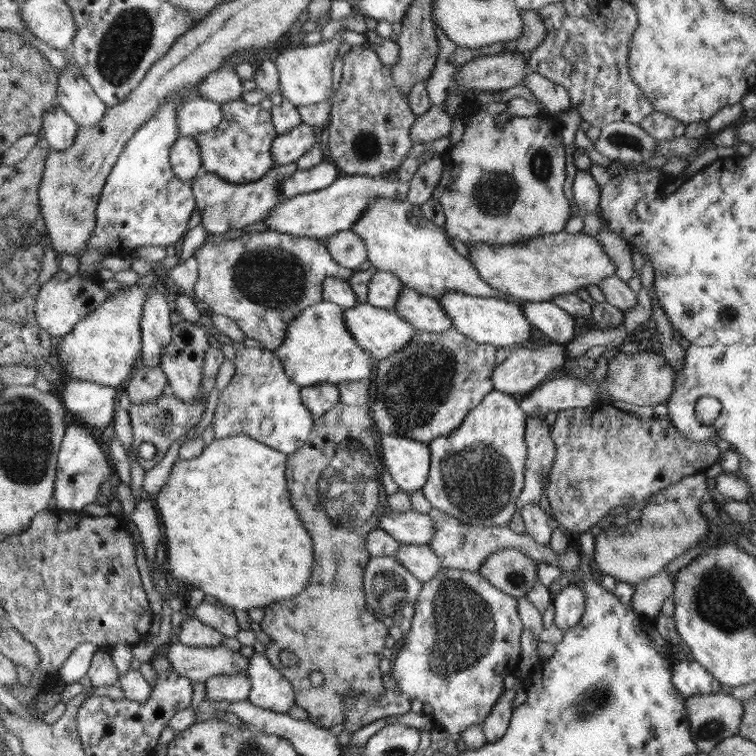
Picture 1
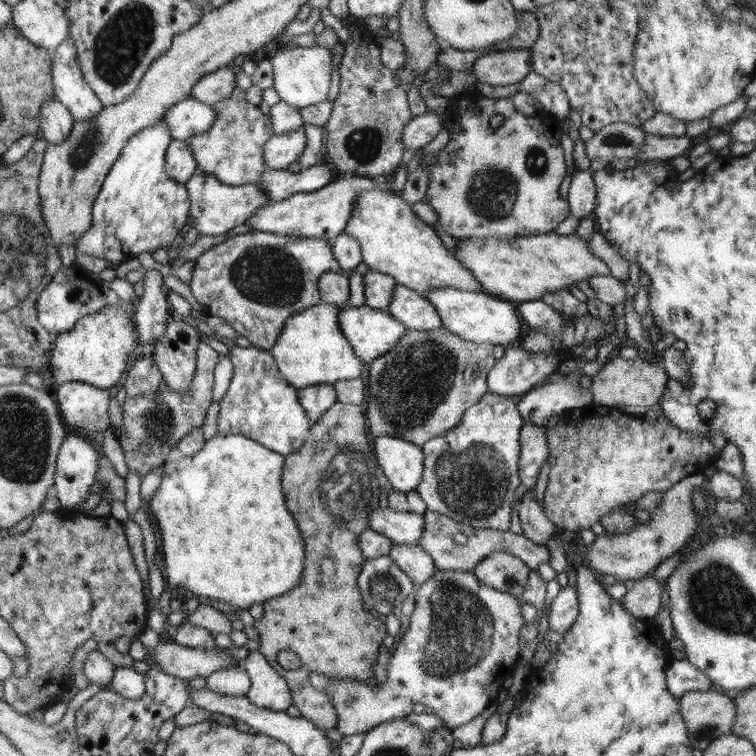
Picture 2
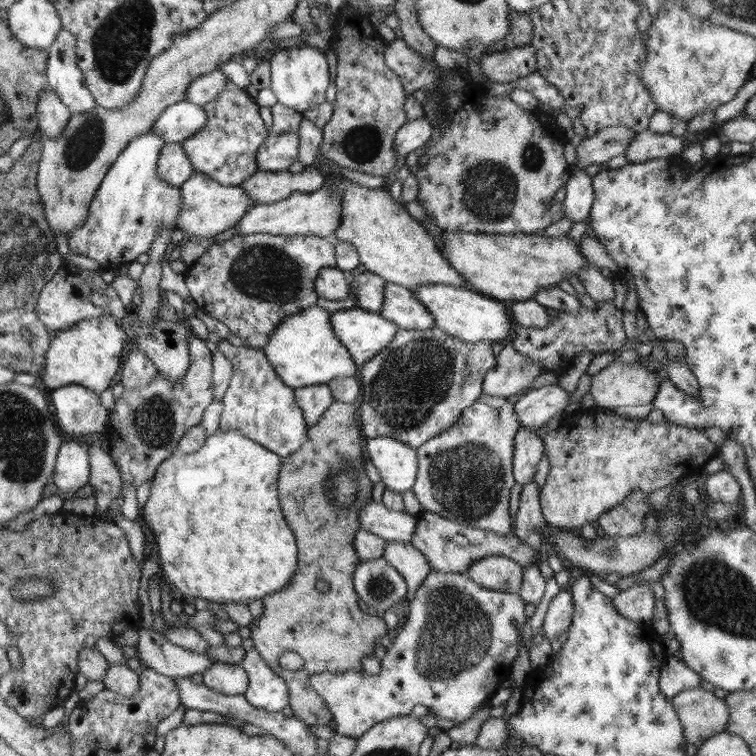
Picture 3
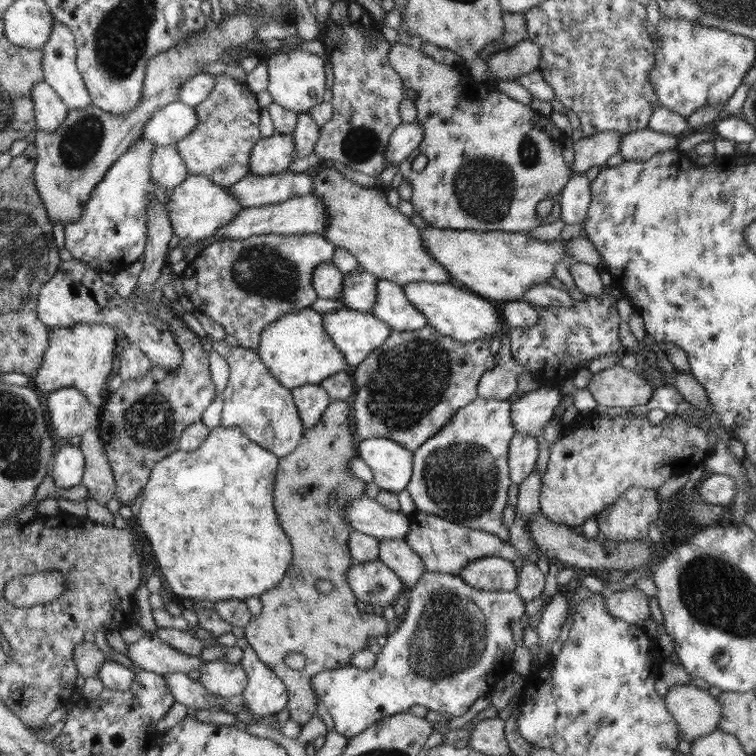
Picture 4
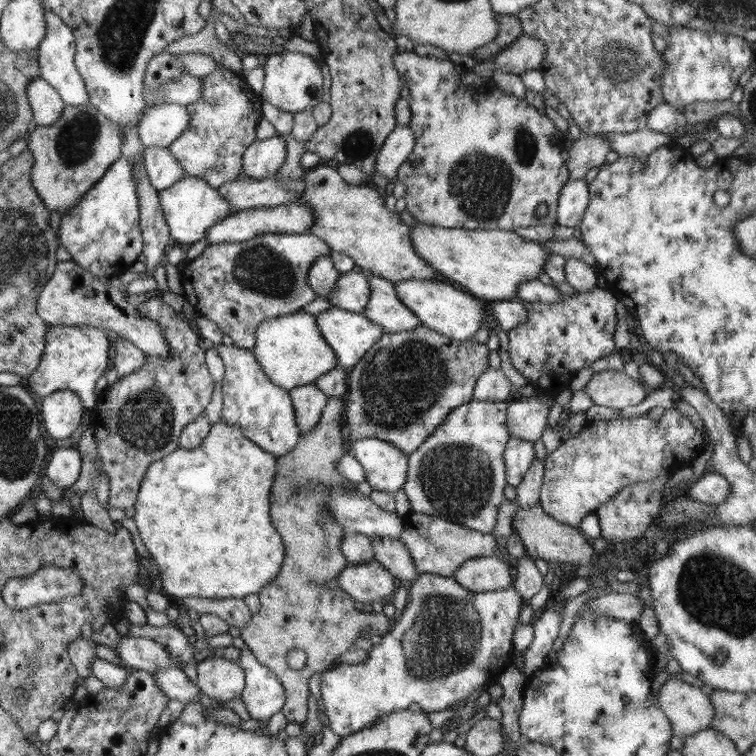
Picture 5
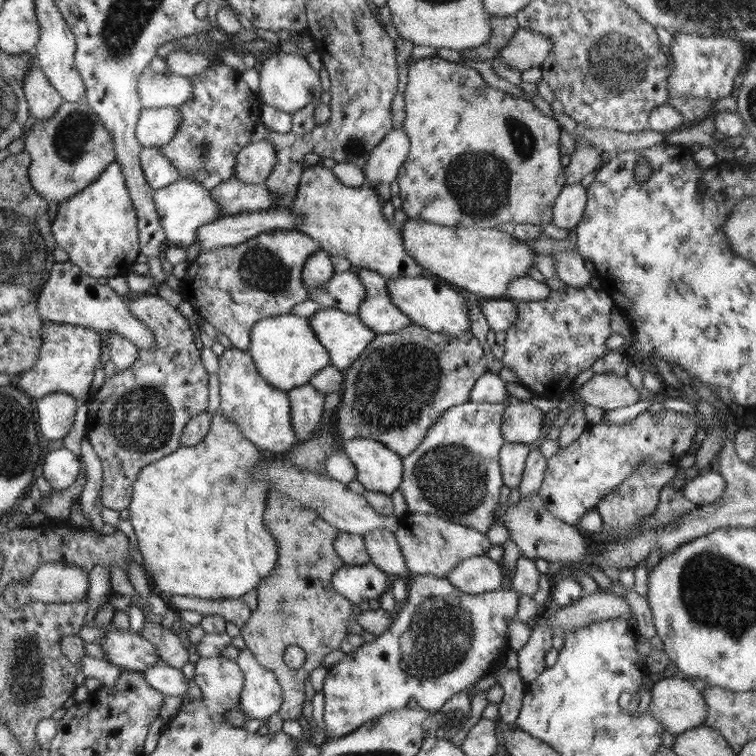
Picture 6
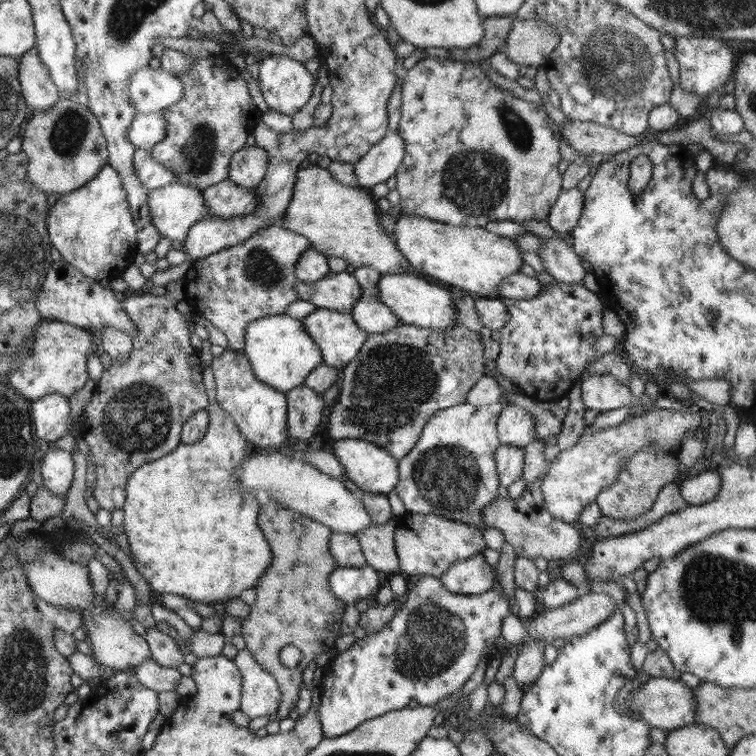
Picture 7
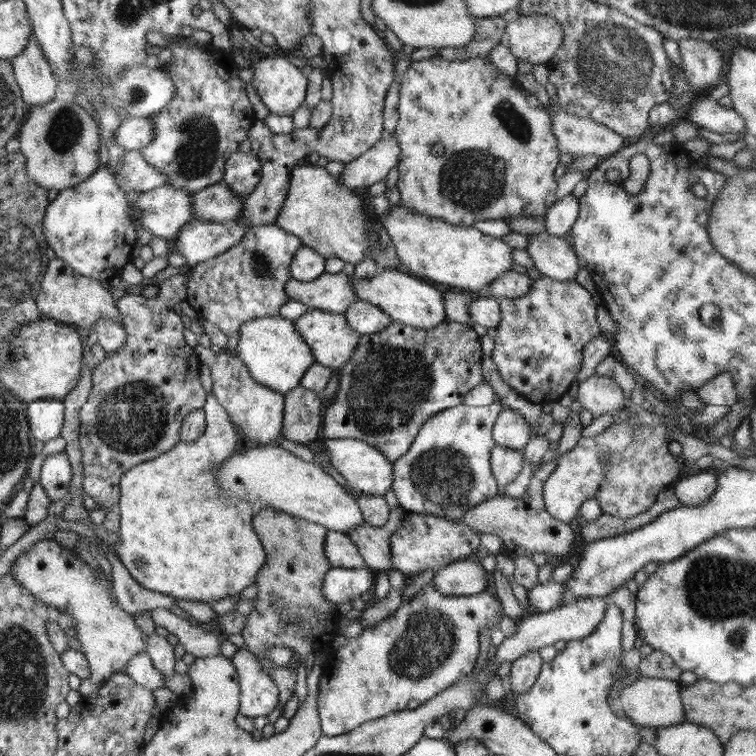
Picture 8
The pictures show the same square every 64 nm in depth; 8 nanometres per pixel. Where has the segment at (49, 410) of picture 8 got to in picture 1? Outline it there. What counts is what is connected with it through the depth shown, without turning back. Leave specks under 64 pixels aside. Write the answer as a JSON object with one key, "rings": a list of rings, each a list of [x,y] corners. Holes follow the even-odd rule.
{"rings":[[[71,378],[64,385],[62,403],[68,418],[78,419],[92,430],[111,429],[119,390],[117,387]]]}

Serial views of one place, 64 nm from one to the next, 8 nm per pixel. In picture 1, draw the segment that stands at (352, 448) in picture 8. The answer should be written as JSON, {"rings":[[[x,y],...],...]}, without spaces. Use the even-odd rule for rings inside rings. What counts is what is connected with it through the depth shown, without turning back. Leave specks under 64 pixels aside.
{"rings":[[[382,435],[384,465],[398,488],[413,493],[421,490],[430,472],[430,445],[400,435]]]}

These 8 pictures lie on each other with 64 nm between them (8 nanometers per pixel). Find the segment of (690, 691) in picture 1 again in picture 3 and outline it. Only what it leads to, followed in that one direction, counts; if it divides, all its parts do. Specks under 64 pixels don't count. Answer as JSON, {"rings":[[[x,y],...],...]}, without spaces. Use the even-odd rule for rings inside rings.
{"rings":[[[668,656],[664,665],[660,666],[660,690],[672,699],[683,690],[690,688],[700,689],[702,677],[696,671],[690,669],[682,659],[674,656]]]}

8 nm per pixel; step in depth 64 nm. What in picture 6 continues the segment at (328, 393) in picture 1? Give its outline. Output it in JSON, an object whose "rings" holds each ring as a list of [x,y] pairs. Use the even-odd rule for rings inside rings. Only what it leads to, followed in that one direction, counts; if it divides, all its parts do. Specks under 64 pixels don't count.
{"rings":[[[306,383],[287,391],[287,395],[290,399],[292,430],[298,439],[305,441],[321,424],[325,394],[310,383]]]}

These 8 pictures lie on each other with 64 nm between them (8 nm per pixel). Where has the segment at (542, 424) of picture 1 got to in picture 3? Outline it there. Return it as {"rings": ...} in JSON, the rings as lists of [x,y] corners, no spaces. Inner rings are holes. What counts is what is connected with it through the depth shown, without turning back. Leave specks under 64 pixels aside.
{"rings":[[[520,427],[514,438],[514,460],[512,475],[518,484],[528,484],[534,480],[540,458],[544,456],[543,431],[532,431]]]}

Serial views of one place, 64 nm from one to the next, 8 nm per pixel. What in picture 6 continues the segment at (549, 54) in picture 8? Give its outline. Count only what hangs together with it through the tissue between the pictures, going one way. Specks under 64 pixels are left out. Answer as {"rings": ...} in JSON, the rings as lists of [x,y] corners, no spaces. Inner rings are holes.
{"rings":[[[516,28],[508,44],[497,54],[504,66],[510,66],[514,70],[528,70],[539,67],[552,49],[550,38],[546,38],[540,32],[534,32],[530,28]]]}

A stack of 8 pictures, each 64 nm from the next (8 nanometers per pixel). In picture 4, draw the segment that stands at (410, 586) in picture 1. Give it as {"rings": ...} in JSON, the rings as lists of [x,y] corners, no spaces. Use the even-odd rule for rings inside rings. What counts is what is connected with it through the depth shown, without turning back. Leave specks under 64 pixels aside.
{"rings":[[[380,559],[355,563],[347,574],[356,599],[377,607],[379,612],[393,606],[399,595],[407,592],[400,578]]]}

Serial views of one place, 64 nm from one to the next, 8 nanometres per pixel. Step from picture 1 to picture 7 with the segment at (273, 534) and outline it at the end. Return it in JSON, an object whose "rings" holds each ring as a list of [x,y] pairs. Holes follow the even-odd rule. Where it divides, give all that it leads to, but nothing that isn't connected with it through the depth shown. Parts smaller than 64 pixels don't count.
{"rings":[[[217,403],[208,405],[206,411],[208,411],[210,422],[206,434],[200,440],[192,446],[178,445],[175,450],[165,454],[162,458],[148,463],[145,462],[140,468],[134,470],[134,474],[128,478],[128,482],[126,482],[126,504],[122,506],[124,510],[123,523],[130,544],[134,565],[140,572],[140,575],[146,579],[151,589],[156,591],[156,594],[176,594],[177,596],[184,596],[195,602],[222,604],[226,603],[227,600],[239,598],[241,592],[244,592],[244,590],[254,589],[259,581],[259,577],[263,576],[264,572],[271,566],[273,556],[272,547],[270,547],[266,535],[262,533],[262,529],[260,529],[260,525],[258,525],[260,496],[240,489],[239,476],[236,475],[236,468],[238,468],[256,448],[250,450],[249,440],[242,436],[238,425],[232,421],[225,410],[222,410]]]}

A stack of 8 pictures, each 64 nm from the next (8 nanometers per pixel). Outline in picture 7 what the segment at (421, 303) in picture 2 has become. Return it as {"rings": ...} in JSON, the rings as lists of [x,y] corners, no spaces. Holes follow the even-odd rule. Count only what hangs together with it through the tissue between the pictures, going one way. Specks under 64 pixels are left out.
{"rings":[[[358,266],[353,275],[363,290],[360,300],[352,308],[352,318],[356,325],[367,333],[382,333],[396,328],[400,317],[378,297],[378,280],[381,273],[372,266]]]}

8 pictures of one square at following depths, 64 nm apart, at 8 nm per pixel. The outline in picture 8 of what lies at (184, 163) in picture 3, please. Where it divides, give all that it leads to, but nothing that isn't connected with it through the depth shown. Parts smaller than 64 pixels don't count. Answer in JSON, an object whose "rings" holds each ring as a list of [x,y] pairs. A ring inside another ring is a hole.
{"rings":[[[130,150],[118,165],[111,168],[118,185],[126,192],[132,189],[146,192],[168,182],[168,177],[149,164],[140,150]]]}

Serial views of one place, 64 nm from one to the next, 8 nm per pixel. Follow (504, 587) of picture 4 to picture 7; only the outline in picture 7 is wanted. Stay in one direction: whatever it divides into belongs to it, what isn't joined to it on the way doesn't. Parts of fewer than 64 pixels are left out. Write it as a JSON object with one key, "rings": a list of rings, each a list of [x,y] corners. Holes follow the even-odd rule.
{"rings":[[[482,554],[451,564],[440,580],[454,595],[483,594],[497,589],[498,584],[495,568],[486,562]]]}

